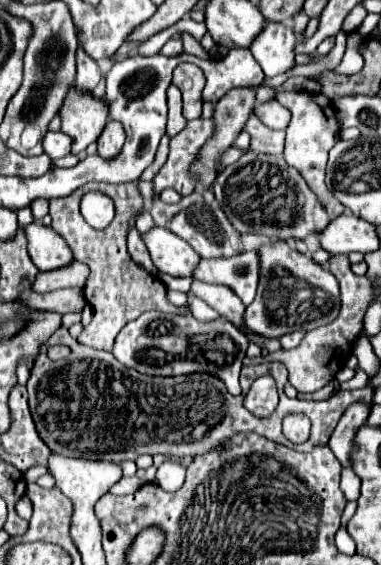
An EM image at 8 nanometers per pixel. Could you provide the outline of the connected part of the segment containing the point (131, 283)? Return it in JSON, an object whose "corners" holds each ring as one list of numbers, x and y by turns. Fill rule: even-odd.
{"corners":[[86,183,86,187,78,187,68,197,50,199,50,217,54,223,54,231,58,231,58,235,62,235,66,239,66,243,70,245,70,249,74,253,74,259,82,261,90,267,90,275,84,283,84,297,94,309,94,319,78,335,78,341,82,345,102,349,102,351,112,351,114,339,120,333,120,329,128,321,136,319,140,313,156,309,156,311,164,311,164,313,188,315,188,311,190,311,190,303,186,303,182,307,172,305,168,301,164,283,160,279,148,275,140,265,136,265,126,249,128,225,140,213,140,207,142,207,142,197,138,193,136,183,128,183,128,185,126,183,124,185],[88,191,100,191,114,201,116,215,106,229,100,229,100,231,92,229,80,213,80,197,84,197,84,193,88,193]]}

